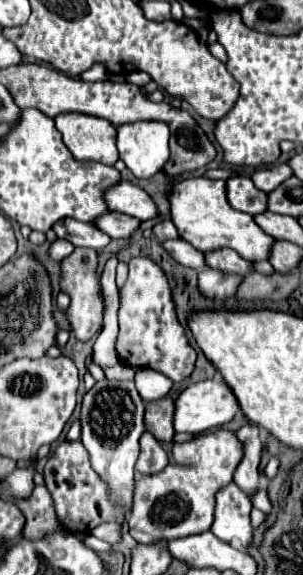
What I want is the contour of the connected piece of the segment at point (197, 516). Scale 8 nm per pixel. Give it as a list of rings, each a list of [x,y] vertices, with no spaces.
[[[223,428],[175,444],[173,462],[161,474],[149,478],[137,474],[129,534],[141,544],[153,544],[209,530],[213,524],[213,492],[217,492],[217,486],[233,480],[237,462],[241,462],[241,442],[237,442],[233,432]]]

